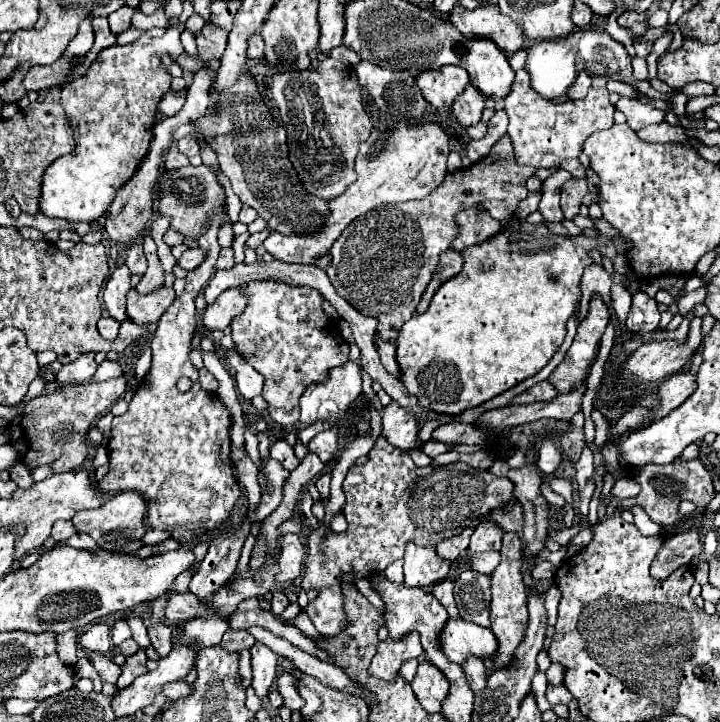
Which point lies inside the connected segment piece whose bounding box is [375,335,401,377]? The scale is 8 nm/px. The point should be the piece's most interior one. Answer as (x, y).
(386, 348)

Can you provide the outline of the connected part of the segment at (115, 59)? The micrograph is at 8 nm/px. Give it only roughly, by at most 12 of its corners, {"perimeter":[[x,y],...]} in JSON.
{"perimeter":[[183,23],[103,49],[63,85],[73,155],[41,213],[87,223],[147,155]]}

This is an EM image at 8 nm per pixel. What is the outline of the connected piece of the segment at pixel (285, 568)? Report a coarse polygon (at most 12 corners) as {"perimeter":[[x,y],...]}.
{"perimeter":[[287,533],[279,553],[277,581],[303,575],[305,547],[301,537]]}

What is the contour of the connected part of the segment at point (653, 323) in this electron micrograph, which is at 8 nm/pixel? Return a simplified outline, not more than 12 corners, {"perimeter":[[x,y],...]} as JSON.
{"perimeter":[[633,293],[627,327],[647,335],[659,327],[657,301]]}

